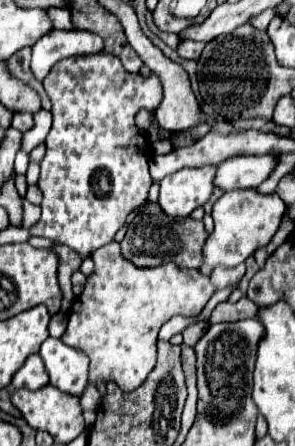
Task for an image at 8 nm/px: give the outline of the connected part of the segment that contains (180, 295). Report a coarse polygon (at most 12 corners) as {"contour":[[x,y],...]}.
{"contour":[[117,242],[61,338],[123,392],[155,368],[159,328],[201,314],[217,290],[173,262],[135,268]]}

